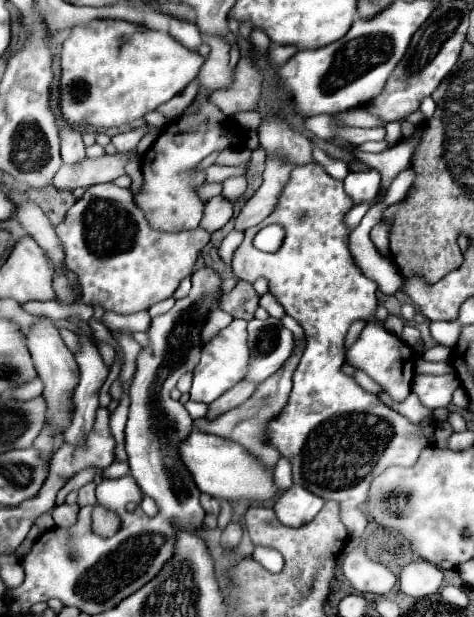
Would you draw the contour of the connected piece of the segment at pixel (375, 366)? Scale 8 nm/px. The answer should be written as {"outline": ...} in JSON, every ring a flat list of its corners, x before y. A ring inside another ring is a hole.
{"outline":[[365,325,359,339,347,353,347,363,363,369,375,383,379,383,395,401,403,401,411,393,411,377,413,377,413,357,411,347,403,345,403,341,379,325]]}

